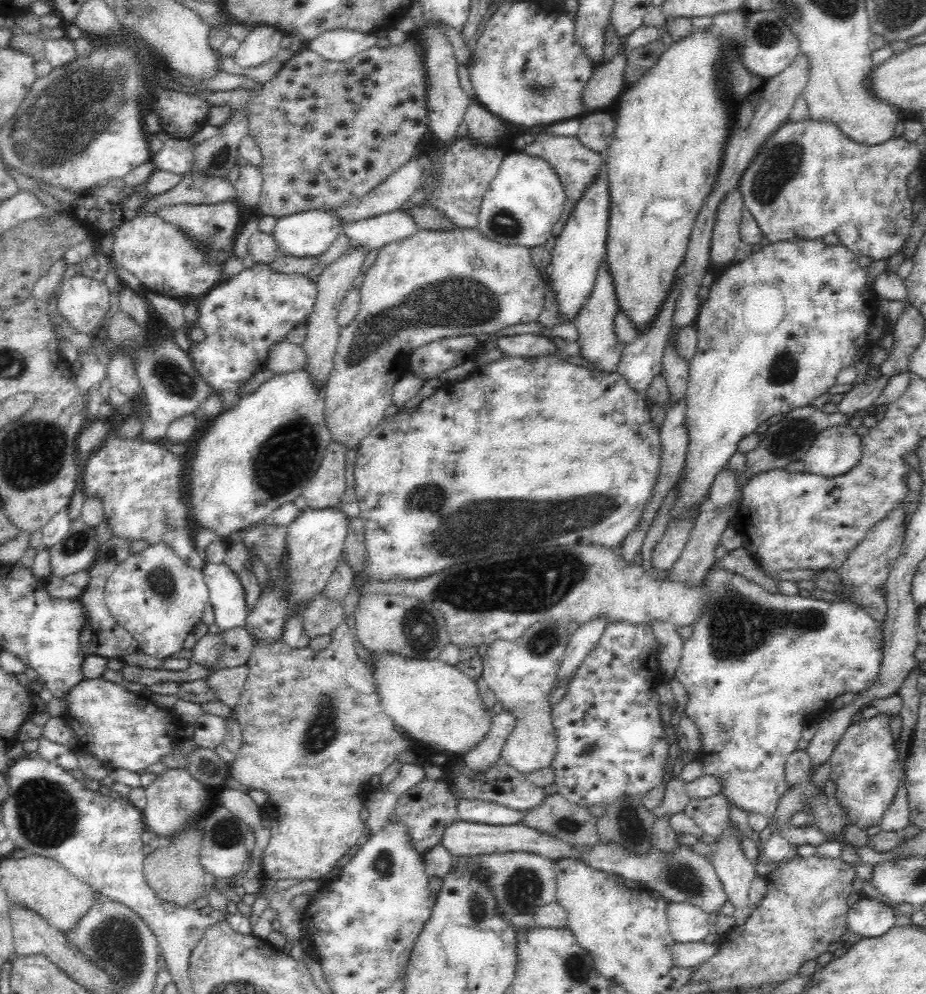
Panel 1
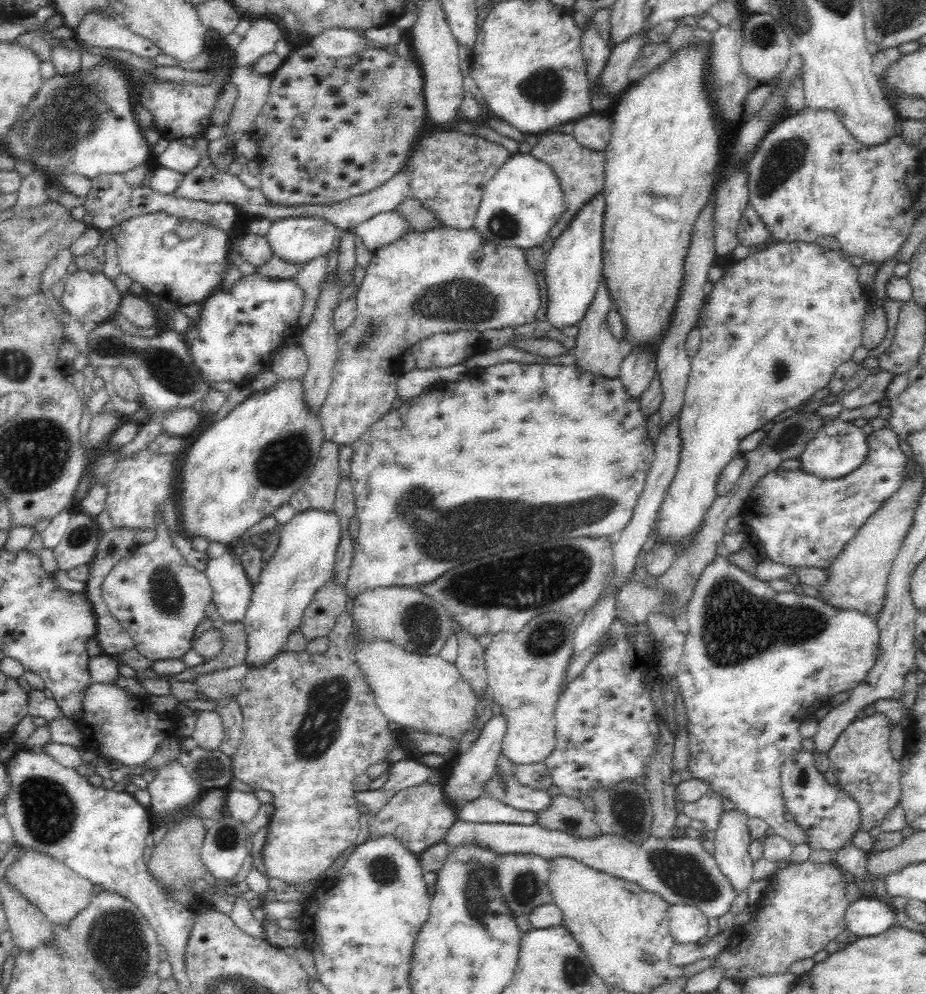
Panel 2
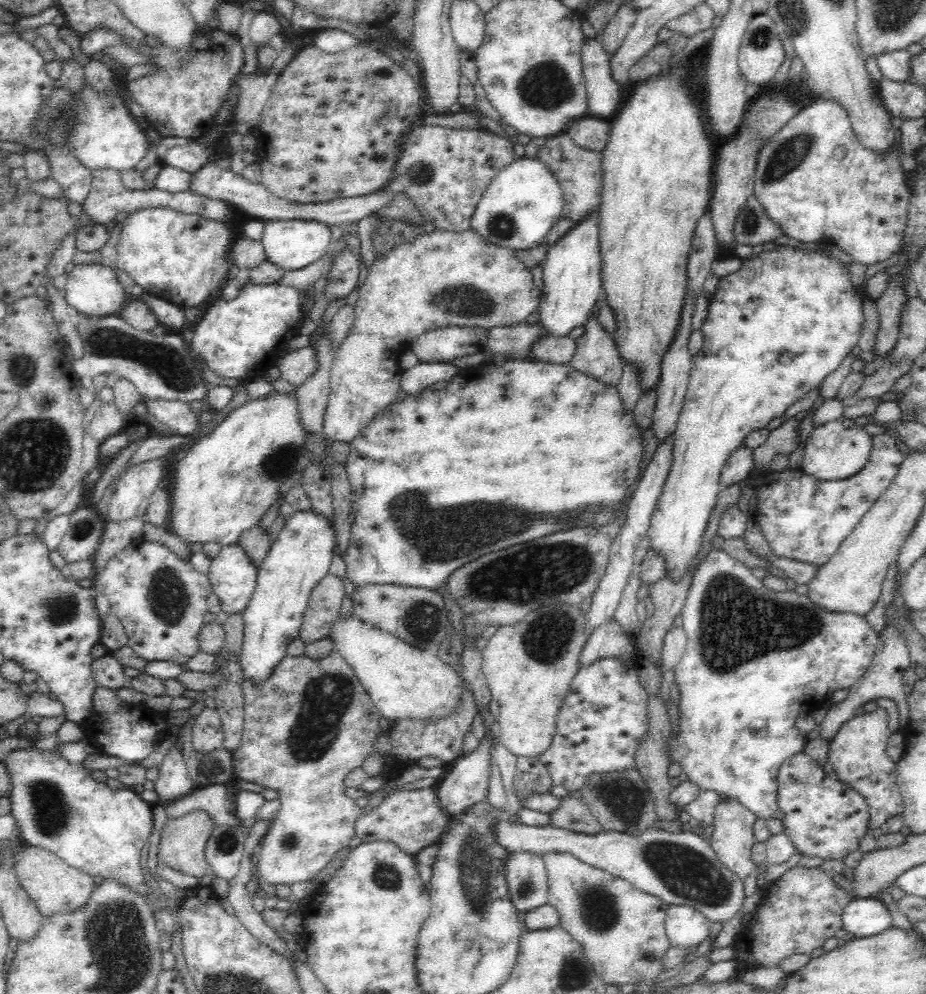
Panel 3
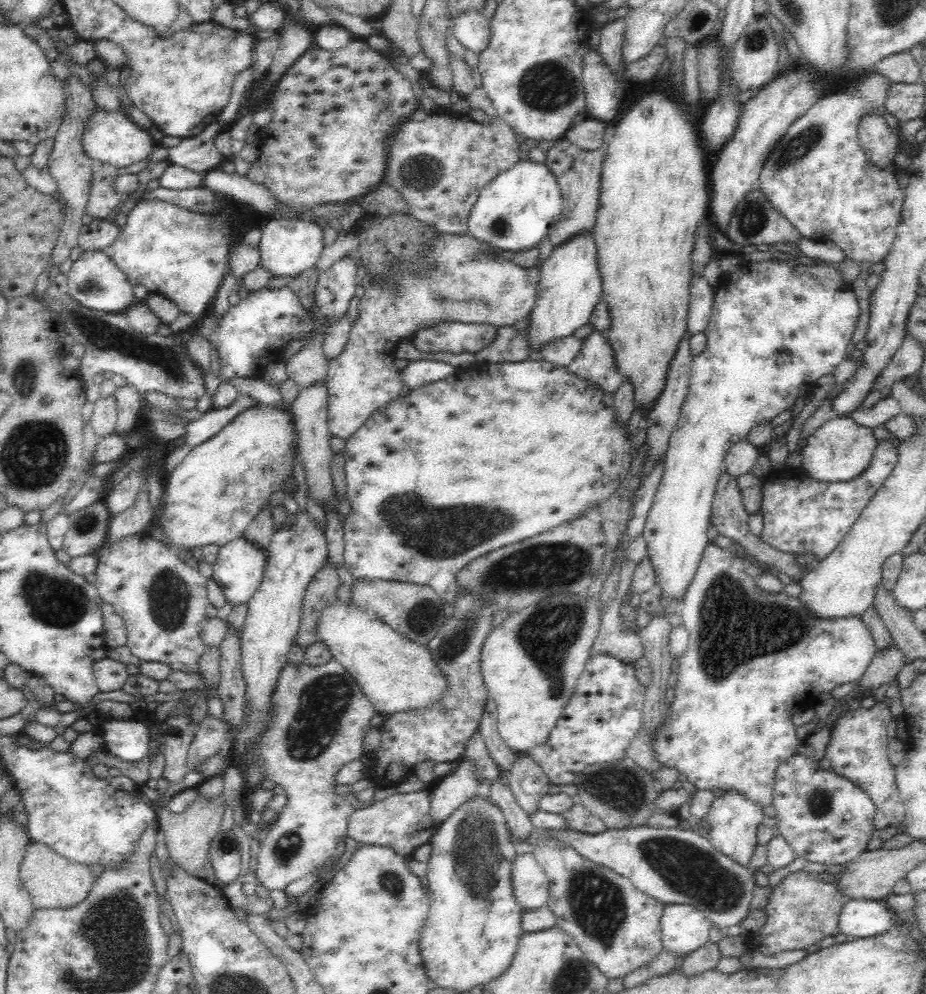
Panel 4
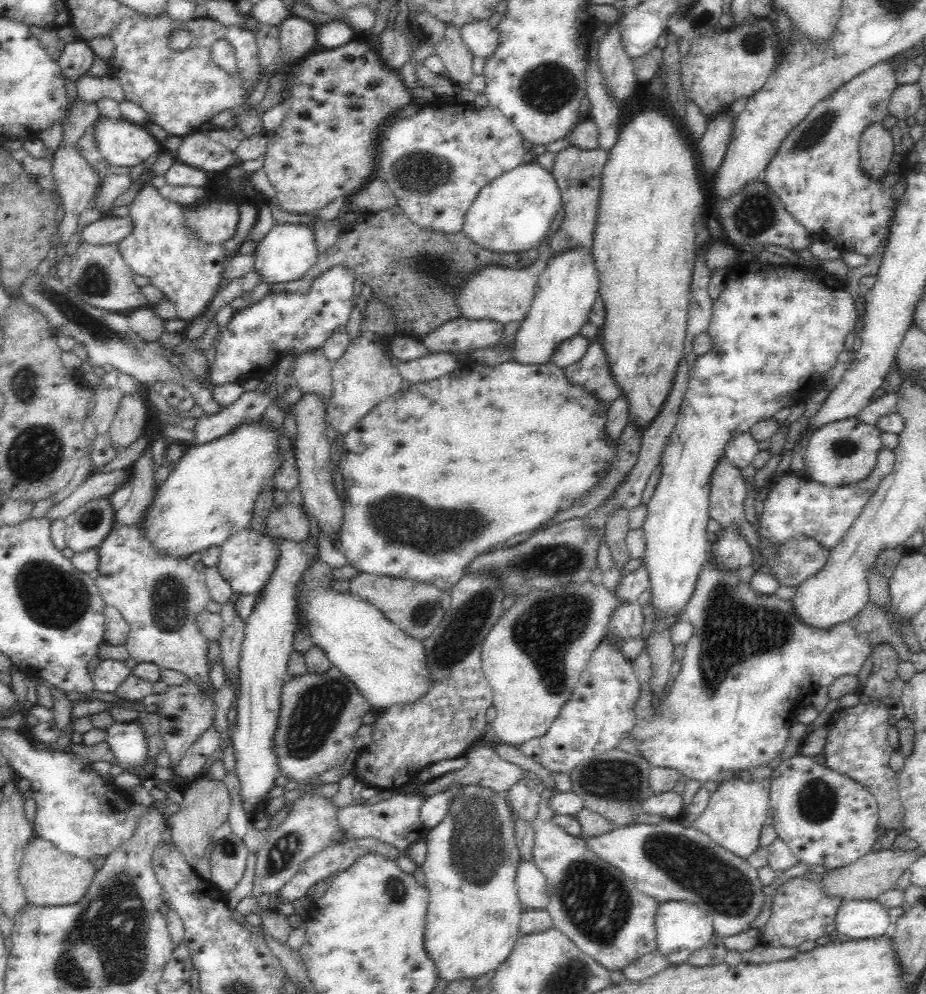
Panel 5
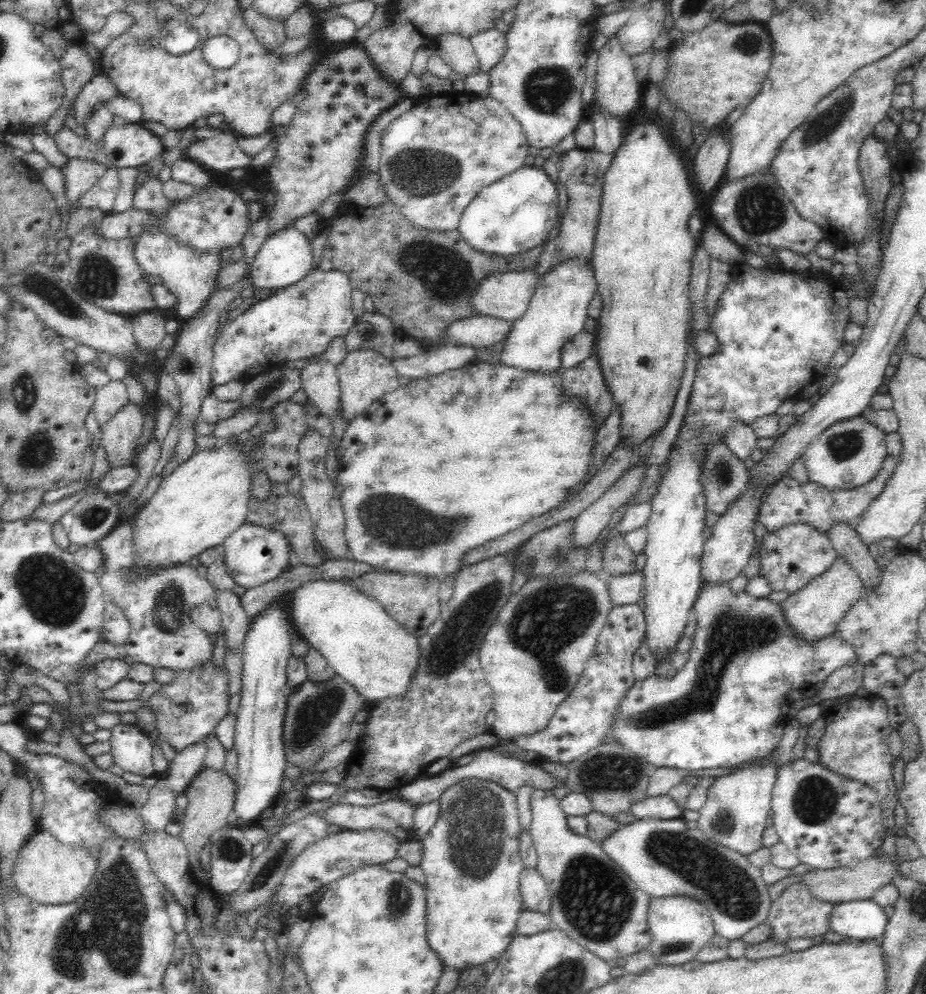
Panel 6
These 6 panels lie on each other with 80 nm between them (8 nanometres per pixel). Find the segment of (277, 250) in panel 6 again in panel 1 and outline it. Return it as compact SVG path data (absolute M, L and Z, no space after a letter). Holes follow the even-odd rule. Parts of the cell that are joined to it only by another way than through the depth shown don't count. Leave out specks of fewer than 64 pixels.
M310 209L278 217L271 233L282 254L300 258L318 257L324 254L336 238L343 233L343 226L335 210Z

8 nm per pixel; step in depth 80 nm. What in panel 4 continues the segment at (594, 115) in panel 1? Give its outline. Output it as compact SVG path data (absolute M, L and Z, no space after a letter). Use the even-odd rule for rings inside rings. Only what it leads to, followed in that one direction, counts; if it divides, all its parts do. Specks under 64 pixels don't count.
M587 117L582 122L573 124L565 132L565 137L581 149L598 150L606 144L606 130L605 122Z

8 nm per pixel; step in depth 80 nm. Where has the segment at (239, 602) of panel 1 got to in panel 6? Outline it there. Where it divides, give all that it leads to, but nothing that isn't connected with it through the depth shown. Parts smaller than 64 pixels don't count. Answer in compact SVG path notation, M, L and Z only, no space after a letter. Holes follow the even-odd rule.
M247 523L229 534L221 545L222 561L226 565L226 571L234 579L235 584L245 590L275 579L286 568L286 564L295 558L290 543L286 541L282 532Z

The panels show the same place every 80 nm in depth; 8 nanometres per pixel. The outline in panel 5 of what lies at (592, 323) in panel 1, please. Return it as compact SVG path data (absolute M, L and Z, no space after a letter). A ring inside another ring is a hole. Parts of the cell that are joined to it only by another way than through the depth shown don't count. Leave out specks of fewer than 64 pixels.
M599 336L588 339L584 356L574 364L564 367L564 375L570 382L580 385L604 404L610 404L621 389L609 370L608 359Z

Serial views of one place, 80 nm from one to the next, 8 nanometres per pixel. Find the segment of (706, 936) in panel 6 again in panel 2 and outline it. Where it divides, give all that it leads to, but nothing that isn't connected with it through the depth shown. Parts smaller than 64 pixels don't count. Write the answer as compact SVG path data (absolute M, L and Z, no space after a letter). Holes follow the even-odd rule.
M672 904L667 910L667 917L674 942L688 944L705 941L709 918L696 905Z

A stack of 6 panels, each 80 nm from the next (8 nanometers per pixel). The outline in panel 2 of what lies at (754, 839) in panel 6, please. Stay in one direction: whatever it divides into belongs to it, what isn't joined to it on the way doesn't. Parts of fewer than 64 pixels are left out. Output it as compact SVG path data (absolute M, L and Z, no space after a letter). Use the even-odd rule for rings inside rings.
M740 809L724 811L715 830L715 851L712 856L721 874L732 883L736 895L746 892L753 882L755 861L748 854L748 842L752 838L747 817Z

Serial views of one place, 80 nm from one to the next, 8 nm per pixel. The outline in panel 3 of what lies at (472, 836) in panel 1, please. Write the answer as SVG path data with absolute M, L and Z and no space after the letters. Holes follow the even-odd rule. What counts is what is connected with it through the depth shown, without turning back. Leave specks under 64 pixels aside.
M505 818L494 824L496 841L510 853L570 853L580 862L631 882L638 890L656 895L669 905L688 905L705 914L712 924L732 918L744 900L742 879L727 870L716 857L700 830L672 833L650 828L642 834L620 831L598 834L575 833L563 828L514 824Z

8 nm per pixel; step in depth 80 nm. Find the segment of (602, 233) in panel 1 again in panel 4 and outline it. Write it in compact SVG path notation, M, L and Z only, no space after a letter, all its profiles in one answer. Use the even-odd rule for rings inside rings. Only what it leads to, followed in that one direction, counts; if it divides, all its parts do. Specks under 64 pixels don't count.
M584 232L568 238L542 265L541 278L537 285L536 304L530 314L527 326L527 340L531 348L531 358L536 358L538 348L552 340L573 334L574 330L587 325L596 304L603 300L603 285L598 266L598 250L592 232Z

